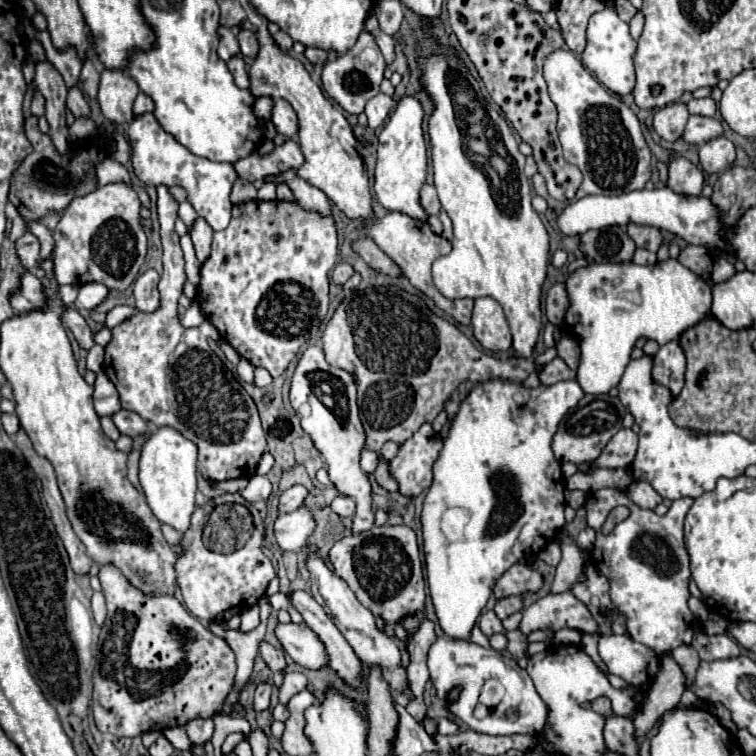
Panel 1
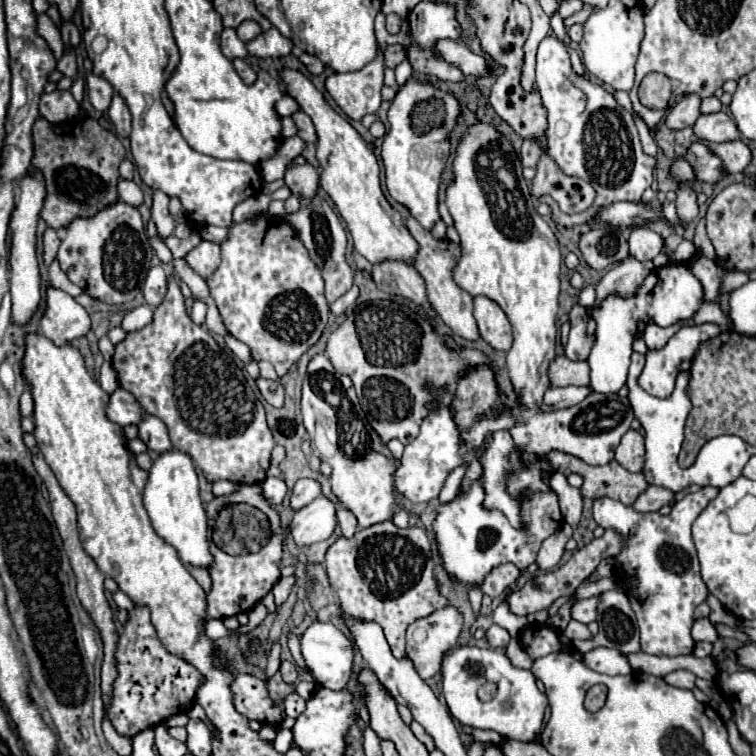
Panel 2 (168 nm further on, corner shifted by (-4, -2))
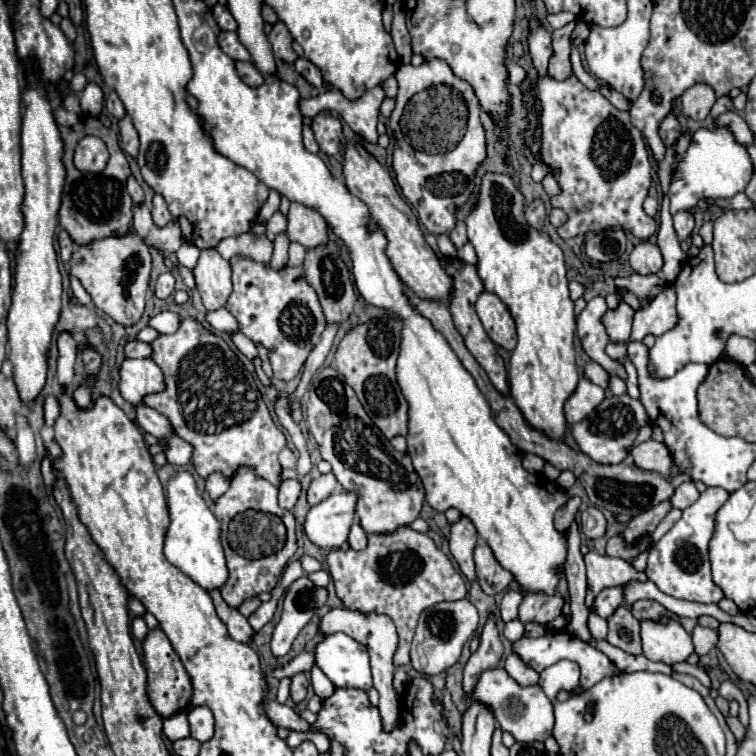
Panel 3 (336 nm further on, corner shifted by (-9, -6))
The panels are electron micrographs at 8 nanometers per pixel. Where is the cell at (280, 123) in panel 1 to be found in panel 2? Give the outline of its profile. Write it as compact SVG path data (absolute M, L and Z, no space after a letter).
M296 110L292 114L292 120L298 128L298 136L304 140L304 142L316 142L316 130L314 130L314 124L310 120L308 114L304 114L302 110Z

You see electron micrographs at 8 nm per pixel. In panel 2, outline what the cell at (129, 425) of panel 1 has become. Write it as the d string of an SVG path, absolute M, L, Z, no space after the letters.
M144 416L138 424L138 438L154 452L166 452L166 448L172 448L166 424L158 420L156 416Z

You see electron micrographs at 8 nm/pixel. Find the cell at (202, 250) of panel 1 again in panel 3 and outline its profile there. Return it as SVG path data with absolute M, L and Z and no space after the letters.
M201 250L193 276L207 310L219 310L227 304L231 294L231 266L217 250Z

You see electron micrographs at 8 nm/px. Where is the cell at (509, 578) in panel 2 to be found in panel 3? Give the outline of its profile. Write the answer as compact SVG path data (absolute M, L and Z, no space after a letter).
M487 544L475 546L475 570L477 570L479 586L483 588L485 594L491 594L491 596L499 594L513 582L513 576L495 560Z

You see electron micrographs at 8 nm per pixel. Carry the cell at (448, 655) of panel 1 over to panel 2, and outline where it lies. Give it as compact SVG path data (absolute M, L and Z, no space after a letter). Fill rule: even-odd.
M456 646L442 658L442 694L450 714L460 722L480 730L494 730L502 738L532 742L542 732L544 712L548 706L546 694L536 686L536 678L530 670L512 666L504 652L478 646ZM484 682L496 682L498 692L492 702L480 702L476 692Z

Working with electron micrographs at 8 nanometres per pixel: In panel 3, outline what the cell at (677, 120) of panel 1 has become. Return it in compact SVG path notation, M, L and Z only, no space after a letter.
M695 84L689 90L683 92L681 96L681 106L683 106L683 114L695 120L705 120L711 106L715 104L717 96L715 90L709 84Z

